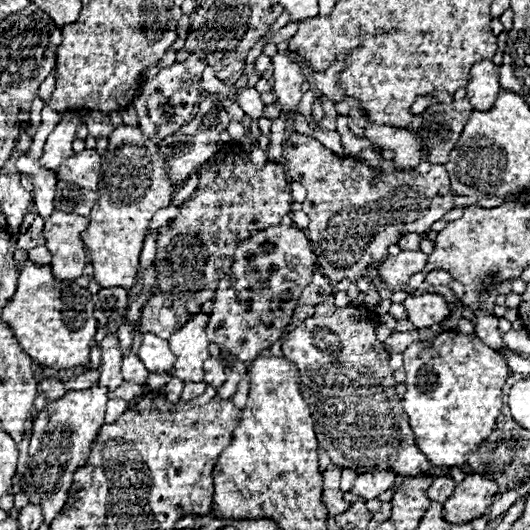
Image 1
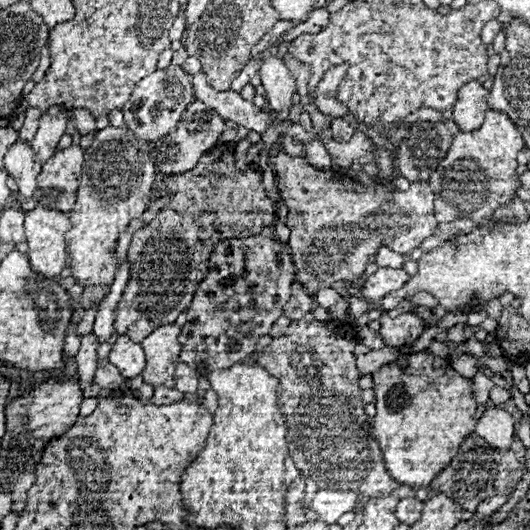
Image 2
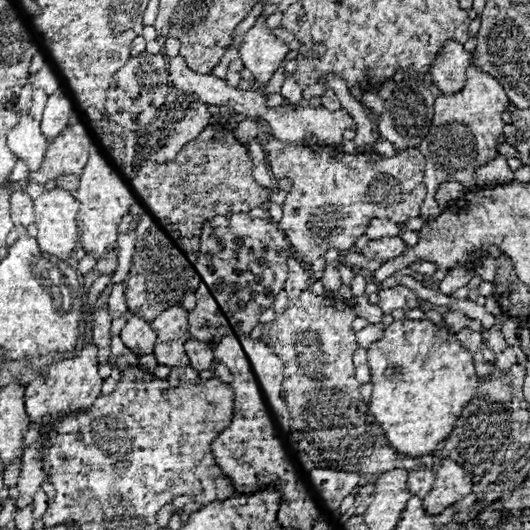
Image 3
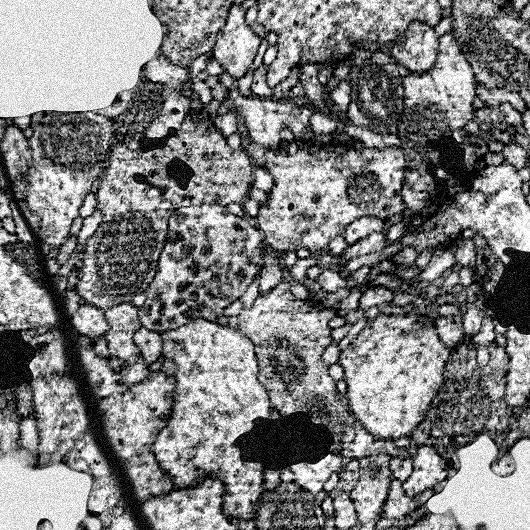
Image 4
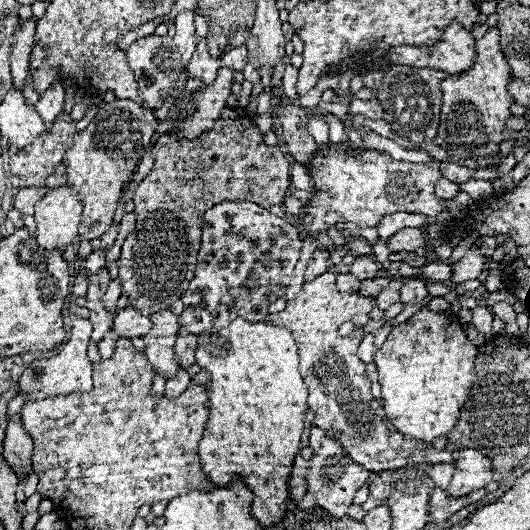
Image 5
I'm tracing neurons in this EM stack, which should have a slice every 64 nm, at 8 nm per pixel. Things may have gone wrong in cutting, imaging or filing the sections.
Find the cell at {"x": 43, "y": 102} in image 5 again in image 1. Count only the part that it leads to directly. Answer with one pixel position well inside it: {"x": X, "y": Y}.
{"x": 59, "y": 147}

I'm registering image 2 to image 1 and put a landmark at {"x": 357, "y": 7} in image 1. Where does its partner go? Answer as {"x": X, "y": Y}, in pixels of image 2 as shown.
{"x": 350, "y": 25}

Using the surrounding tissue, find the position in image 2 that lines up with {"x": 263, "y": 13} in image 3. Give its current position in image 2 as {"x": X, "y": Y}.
{"x": 282, "y": 35}

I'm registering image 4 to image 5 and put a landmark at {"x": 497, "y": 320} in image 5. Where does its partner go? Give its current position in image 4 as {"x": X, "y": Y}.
{"x": 470, "y": 316}

